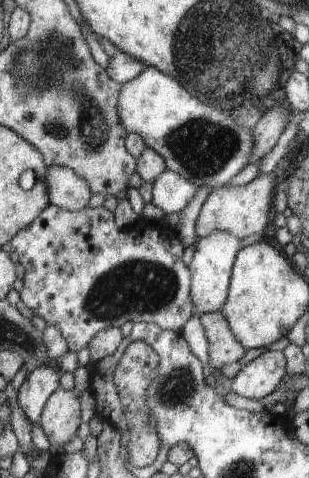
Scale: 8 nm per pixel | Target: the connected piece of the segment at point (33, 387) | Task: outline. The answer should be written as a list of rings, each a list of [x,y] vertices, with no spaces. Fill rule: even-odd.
[[[42,365],[28,373],[19,390],[17,403],[34,425],[38,425],[46,401],[60,388],[63,372]]]

